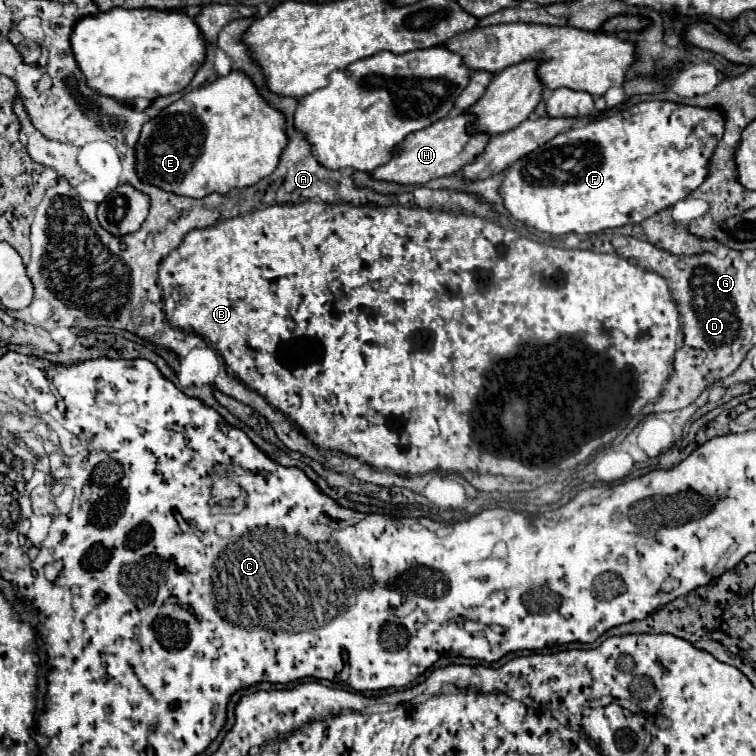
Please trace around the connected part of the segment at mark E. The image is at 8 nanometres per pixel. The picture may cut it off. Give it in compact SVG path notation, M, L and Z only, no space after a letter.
M230 72L228 76L184 94L178 102L170 104L156 118L142 126L140 138L136 142L136 174L142 182L178 196L190 196L198 200L214 192L226 196L234 188L252 186L272 174L282 150L288 144L284 126L284 116L268 106L250 78L242 72Z

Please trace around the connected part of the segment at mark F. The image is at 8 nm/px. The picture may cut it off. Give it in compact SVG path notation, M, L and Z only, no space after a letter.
M642 102L636 104L624 112L618 112L610 118L604 120L596 120L596 122L588 122L584 126L572 126L572 130L566 130L562 134L558 134L556 138L552 138L550 142L546 142L544 146L536 148L534 152L530 152L528 156L516 160L512 166L506 168L506 176L500 184L500 194L504 200L504 208L522 224L532 226L540 232L548 232L552 236L562 236L562 234L596 234L608 228L618 228L618 226L626 226L626 224L638 224L644 218L650 218L652 214L674 206L678 200L684 200L686 196L692 194L692 190L696 190L696 186L700 186L700 182L704 182L704 174L708 174L708 154L712 154L712 146L716 146L716 142L720 140L720 134L724 134L724 122L720 122L720 110L700 110L696 106L684 106L684 104L674 104L674 102Z

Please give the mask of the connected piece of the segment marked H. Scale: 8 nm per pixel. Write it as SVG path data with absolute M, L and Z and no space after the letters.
M458 114L452 118L448 116L444 120L434 122L432 126L428 126L424 130L412 132L410 136L404 138L404 142L400 142L392 150L392 158L386 164L382 164L370 172L370 178L384 180L384 182L396 182L402 186L408 186L408 184L422 186L422 184L430 182L432 178L456 174L456 170L460 170L460 166L464 166L464 162L468 162L468 158L476 158L476 154L480 154L480 150L484 150L486 142L490 140L490 136L486 136L486 134L470 136L466 132L466 122L470 122L470 120L472 120L470 114Z

